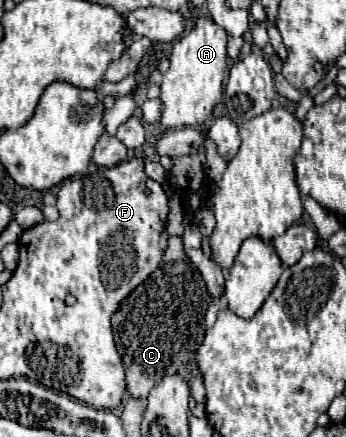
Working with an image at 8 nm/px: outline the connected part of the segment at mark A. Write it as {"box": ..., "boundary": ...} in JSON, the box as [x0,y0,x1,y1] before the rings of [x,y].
{"box":[161,16,227,128],"boundary":[[[201,16],[189,32],[173,42],[173,50],[169,54],[171,66],[161,82],[161,124],[165,124],[167,128],[197,126],[203,124],[205,118],[213,112],[223,94],[223,76],[227,70],[227,40],[227,30],[217,26],[211,18]]]}

